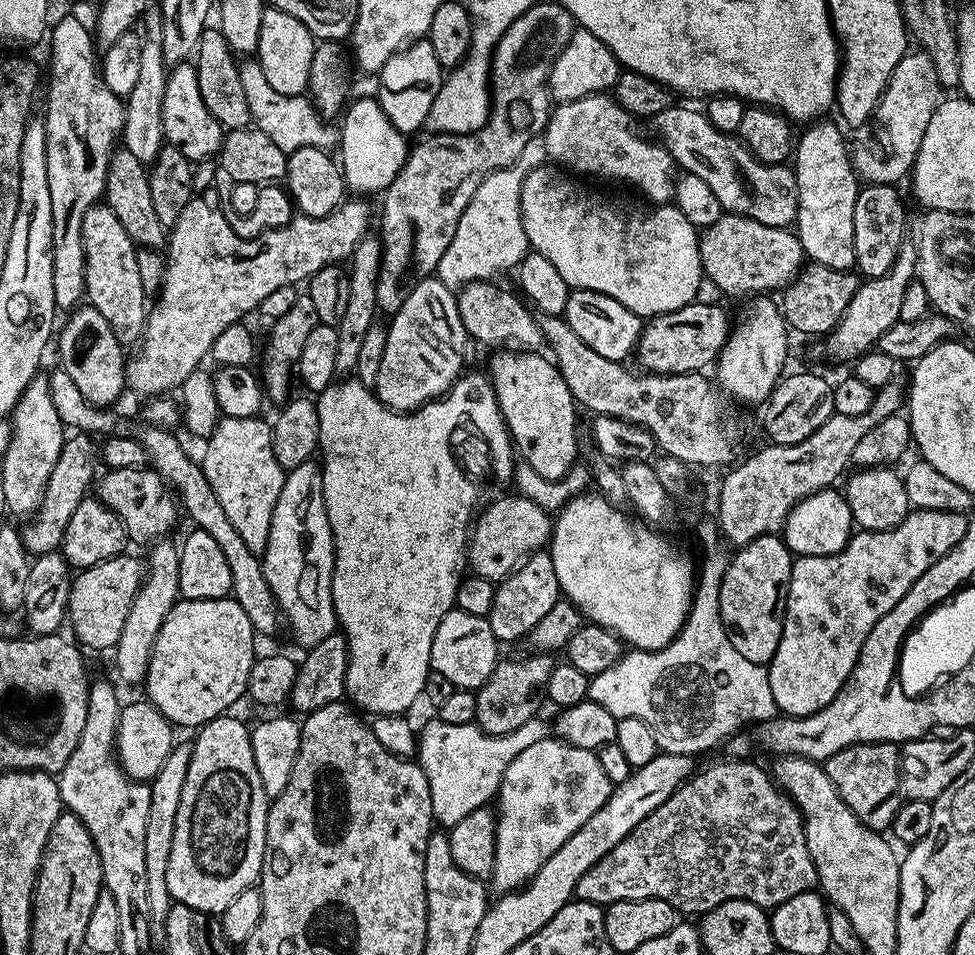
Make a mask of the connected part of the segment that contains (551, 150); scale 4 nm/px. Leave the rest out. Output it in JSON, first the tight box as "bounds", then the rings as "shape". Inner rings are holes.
{"bounds":[542,94,674,204],"shape":[[[597,94],[574,102],[557,103],[551,109],[548,124],[542,133],[548,160],[569,173],[585,172],[604,180],[621,180],[633,184],[656,204],[673,199],[674,161],[663,143],[651,144],[636,129],[637,121],[611,95]],[[557,160],[557,161],[556,161]]]}

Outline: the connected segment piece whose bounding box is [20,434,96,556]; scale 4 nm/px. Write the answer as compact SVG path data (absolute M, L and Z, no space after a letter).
M80 434L64 443L63 449L59 454L59 460L55 463L54 470L47 480L47 486L44 487L43 498L37 508L34 517L25 527L22 526L20 533L25 550L29 555L37 556L47 552L55 551L63 541L66 526L77 506L86 498L87 488L93 485L96 473L94 474L94 450L90 442L91 437L86 434Z

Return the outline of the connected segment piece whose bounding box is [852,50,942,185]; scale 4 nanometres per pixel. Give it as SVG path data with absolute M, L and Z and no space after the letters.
M923 50L909 51L902 62L894 66L894 74L890 74L890 82L876 108L874 120L880 123L880 140L884 143L884 152L876 148L860 148L852 152L852 166L864 184L899 185L900 179L903 176L905 179L911 173L922 138L925 137L926 126L941 99L942 89L938 82L938 70L934 70L934 62Z

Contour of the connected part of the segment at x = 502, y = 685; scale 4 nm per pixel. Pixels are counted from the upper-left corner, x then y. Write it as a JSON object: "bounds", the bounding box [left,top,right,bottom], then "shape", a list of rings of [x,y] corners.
{"bounds":[475,654,554,736],"shape":[[[527,654],[517,660],[501,659],[496,668],[486,678],[476,693],[475,723],[486,734],[501,736],[518,730],[525,722],[537,719],[540,703],[545,703],[546,682],[550,678],[550,670],[554,663],[553,657],[548,654]]]}

